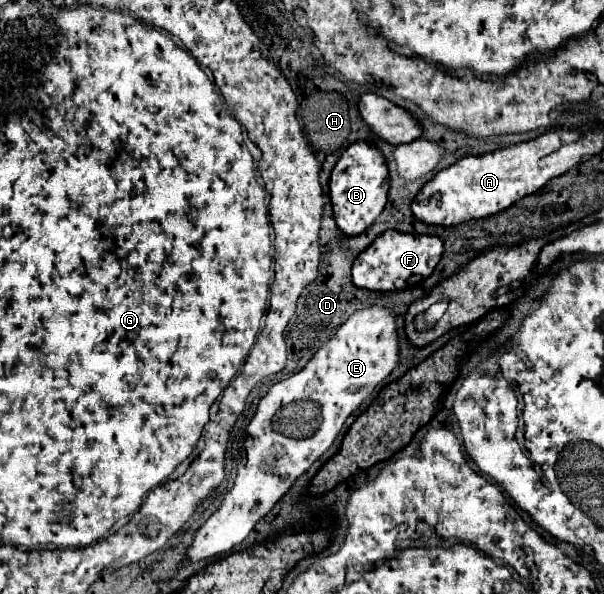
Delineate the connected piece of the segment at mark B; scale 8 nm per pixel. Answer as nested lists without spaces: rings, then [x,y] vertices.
[[[354,141],[336,163],[332,177],[330,177],[330,197],[334,207],[334,219],[346,235],[360,235],[366,231],[374,219],[382,213],[386,201],[388,201],[388,167],[386,159],[380,153],[378,147],[374,147],[370,141]]]

